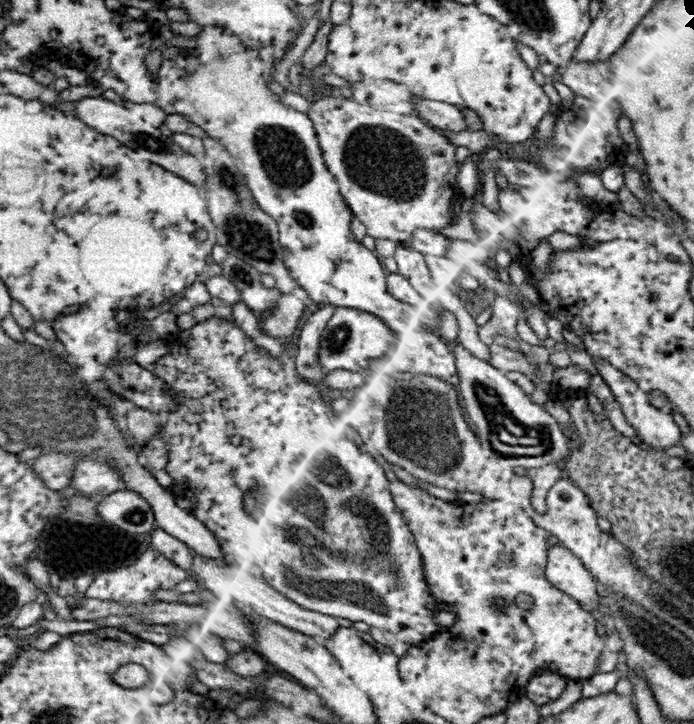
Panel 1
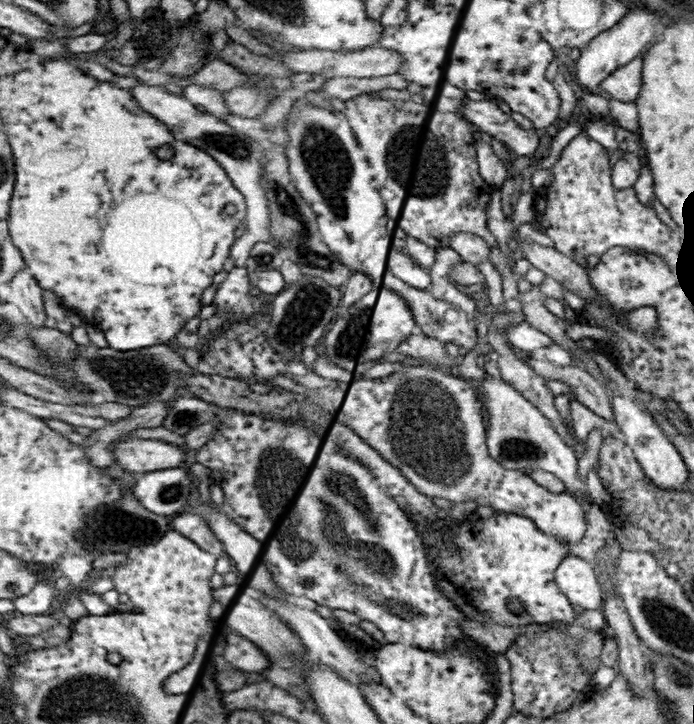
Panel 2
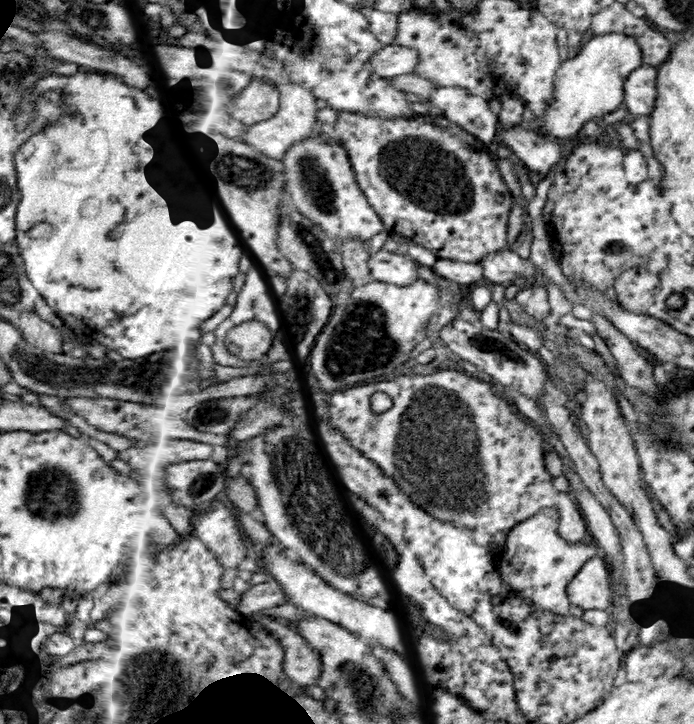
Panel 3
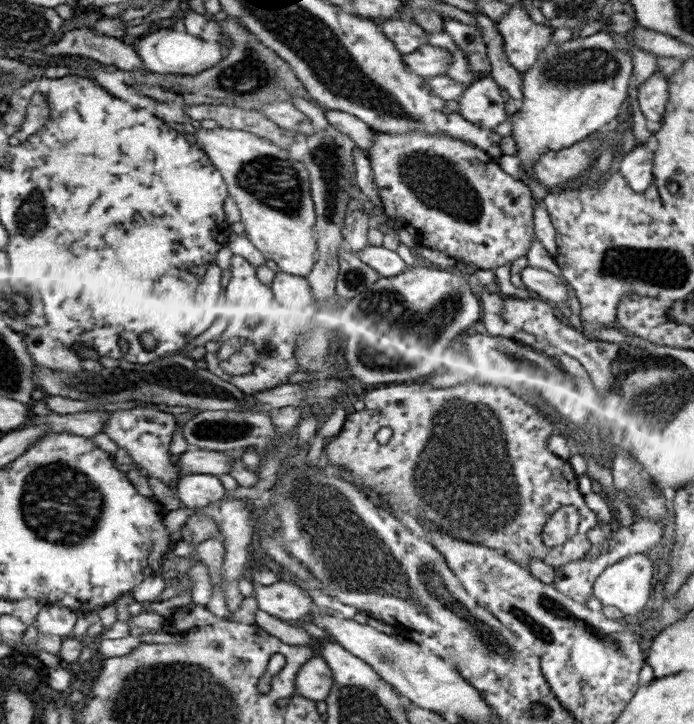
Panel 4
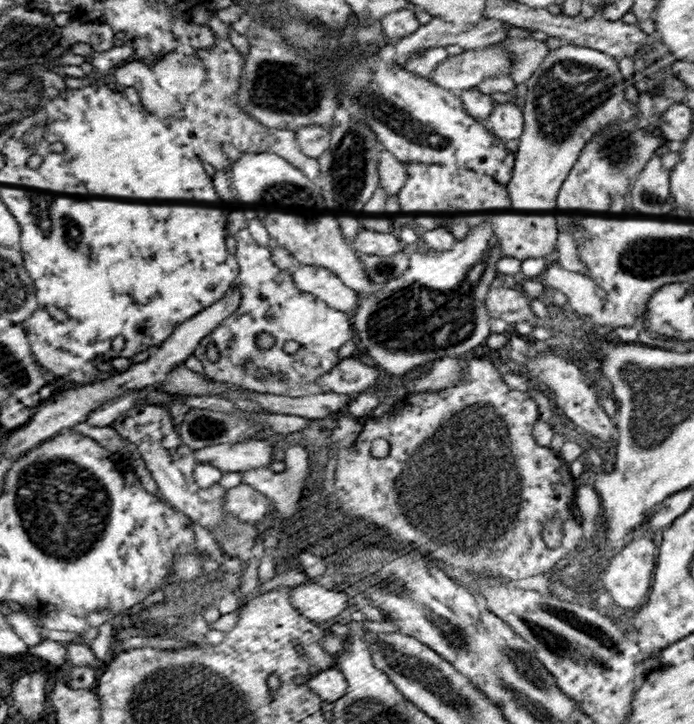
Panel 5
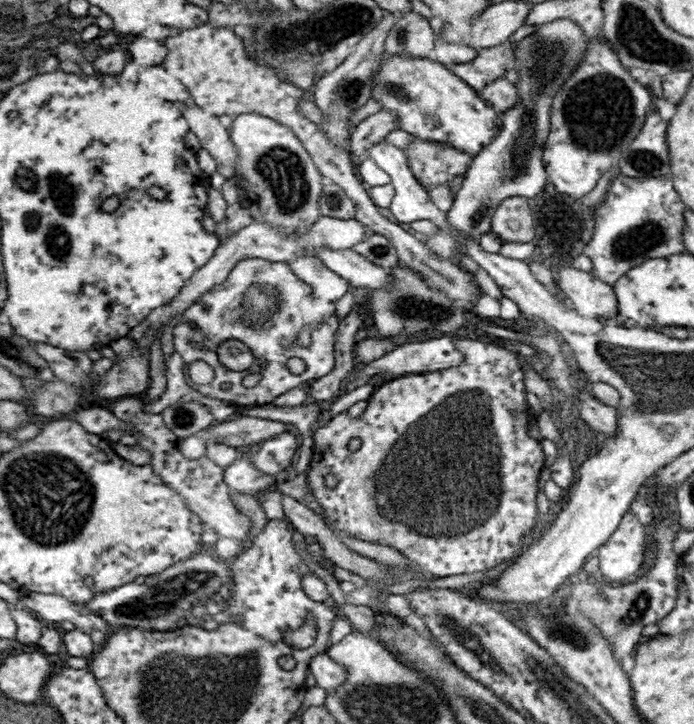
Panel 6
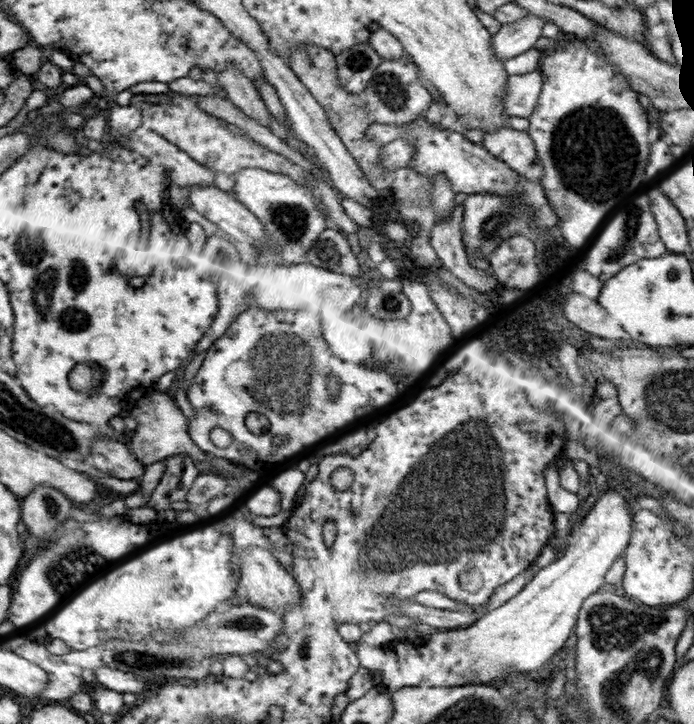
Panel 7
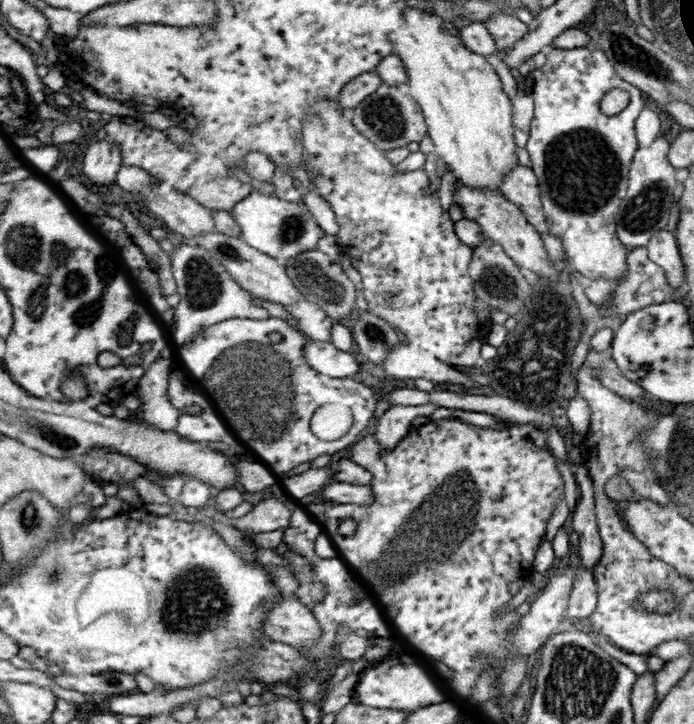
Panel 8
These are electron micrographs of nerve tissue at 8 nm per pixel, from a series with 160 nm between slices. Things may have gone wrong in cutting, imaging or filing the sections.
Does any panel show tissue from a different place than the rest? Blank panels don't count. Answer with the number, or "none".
none

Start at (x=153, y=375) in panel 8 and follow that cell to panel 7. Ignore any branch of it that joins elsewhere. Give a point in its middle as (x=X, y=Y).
(x=163, y=429)

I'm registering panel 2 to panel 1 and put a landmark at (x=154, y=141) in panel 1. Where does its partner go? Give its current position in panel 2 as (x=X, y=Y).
(x=187, y=121)

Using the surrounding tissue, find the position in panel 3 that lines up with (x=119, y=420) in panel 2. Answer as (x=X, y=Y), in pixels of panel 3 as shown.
(x=127, y=428)

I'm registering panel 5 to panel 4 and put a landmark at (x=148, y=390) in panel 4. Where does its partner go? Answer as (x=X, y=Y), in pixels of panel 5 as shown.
(x=142, y=379)

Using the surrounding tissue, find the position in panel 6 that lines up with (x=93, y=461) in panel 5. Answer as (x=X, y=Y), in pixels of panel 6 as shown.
(x=72, y=441)

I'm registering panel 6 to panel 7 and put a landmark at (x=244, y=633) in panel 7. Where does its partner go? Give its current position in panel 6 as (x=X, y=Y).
(x=227, y=593)

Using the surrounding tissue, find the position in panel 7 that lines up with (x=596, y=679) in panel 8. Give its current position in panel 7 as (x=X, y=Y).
(x=638, y=637)

